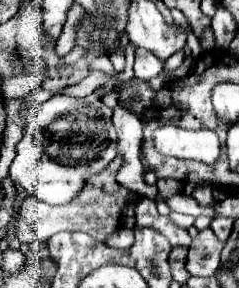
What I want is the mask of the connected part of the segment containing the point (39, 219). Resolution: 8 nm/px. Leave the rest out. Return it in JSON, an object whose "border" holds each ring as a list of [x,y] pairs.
{"border":[[[114,159],[108,163],[108,167],[88,179],[86,187],[86,197],[82,195],[82,201],[76,203],[66,203],[66,205],[46,205],[32,195],[26,195],[24,201],[20,203],[18,209],[18,219],[16,219],[16,237],[20,243],[32,243],[34,239],[50,239],[58,231],[82,231],[94,237],[96,241],[104,241],[112,233],[116,233],[118,223],[120,223],[120,213],[126,205],[136,205],[138,195],[120,183],[116,183],[116,171],[122,165],[122,159]]]}

